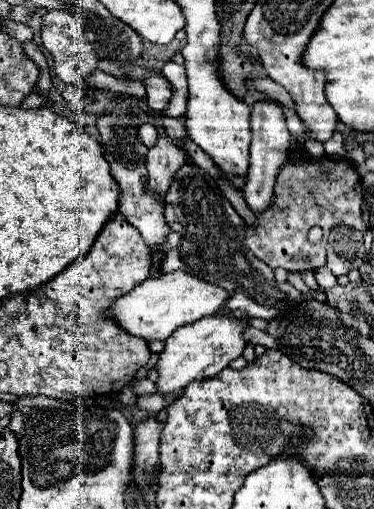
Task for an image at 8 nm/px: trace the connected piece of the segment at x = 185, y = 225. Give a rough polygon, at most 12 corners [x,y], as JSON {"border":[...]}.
{"border":[[199,166],[165,202],[161,274],[229,292],[271,320],[301,304],[247,250],[245,222]]}

